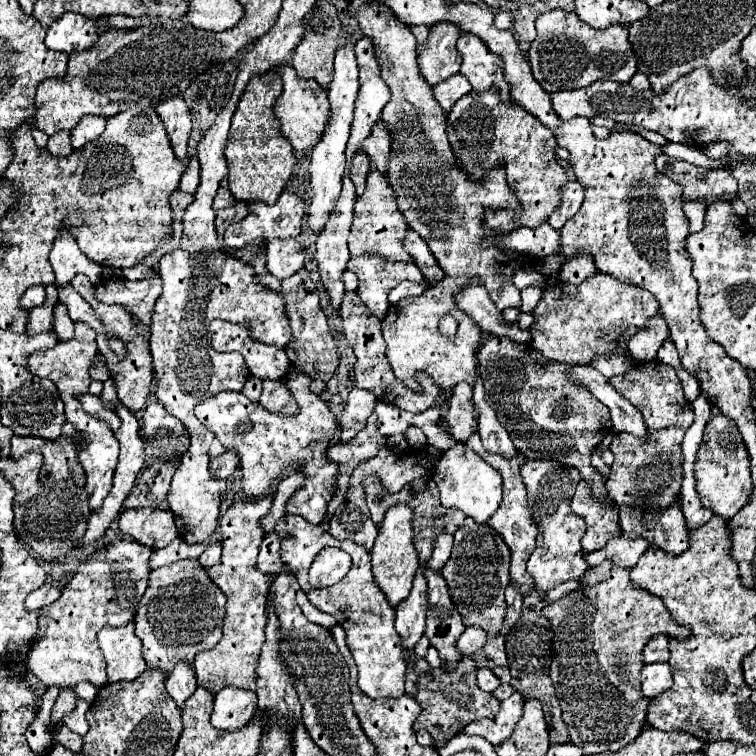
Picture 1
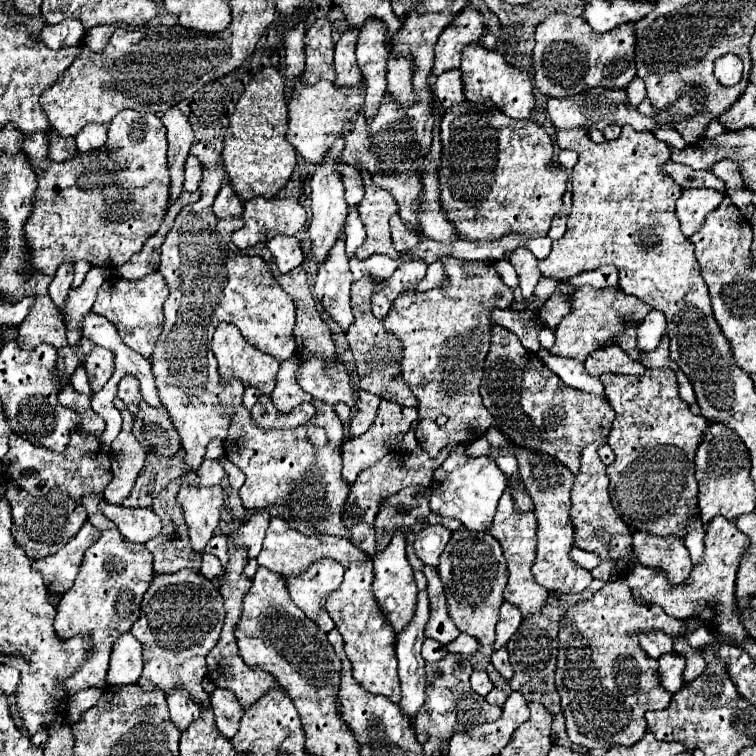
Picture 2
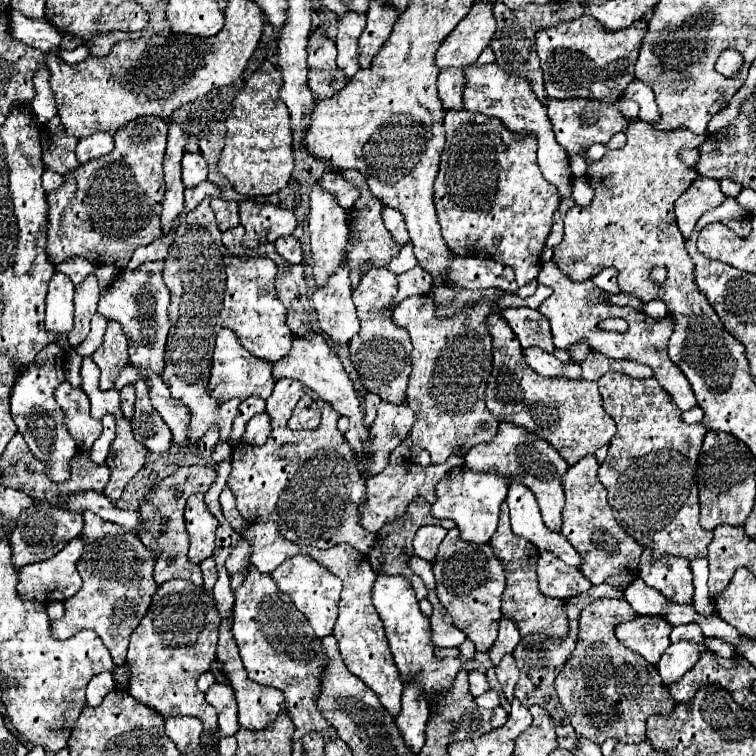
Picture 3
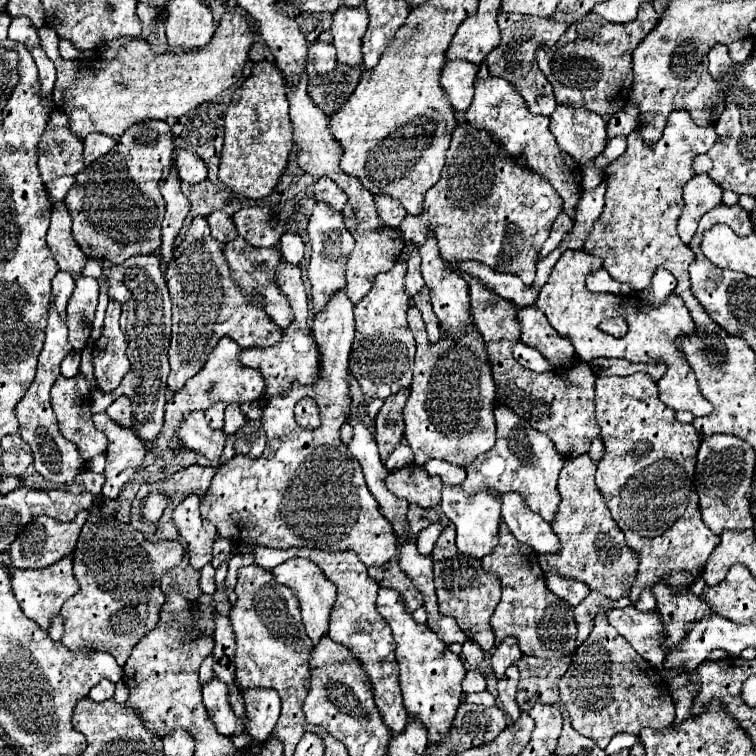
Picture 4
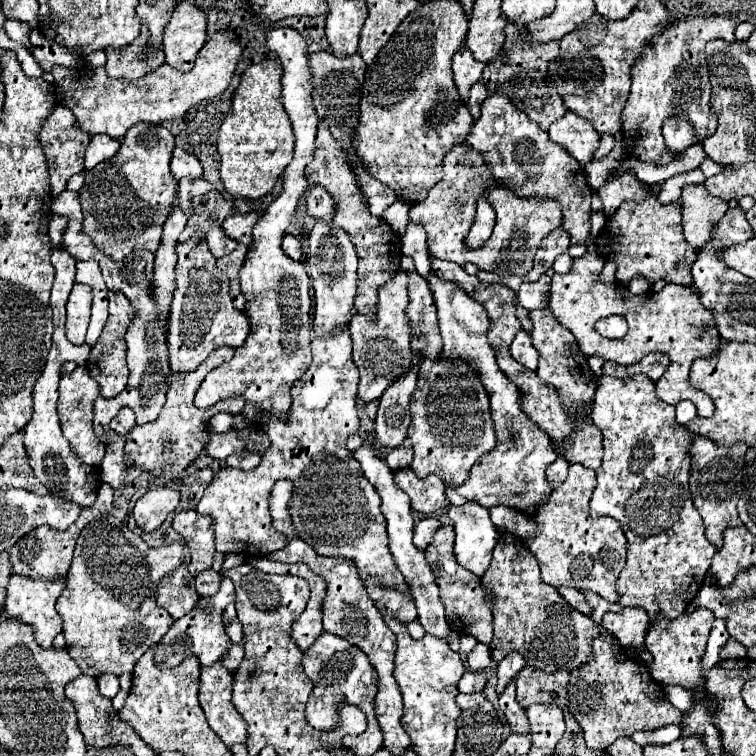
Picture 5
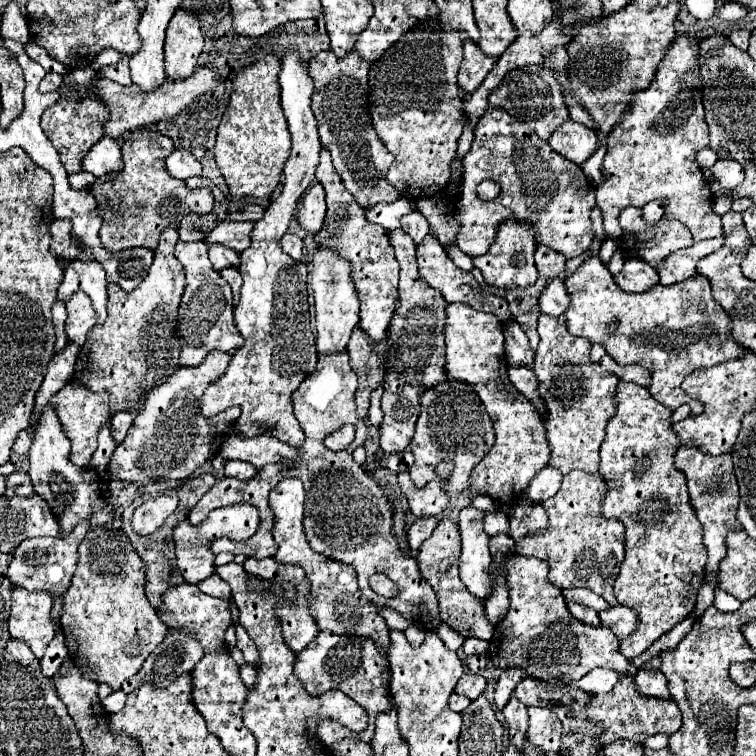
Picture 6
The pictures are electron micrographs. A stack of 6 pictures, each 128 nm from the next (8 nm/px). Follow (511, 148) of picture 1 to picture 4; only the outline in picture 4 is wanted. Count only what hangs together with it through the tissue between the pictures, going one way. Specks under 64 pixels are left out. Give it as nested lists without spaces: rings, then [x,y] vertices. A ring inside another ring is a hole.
[[[458,124],[442,176],[424,196],[422,214],[406,214],[400,224],[404,240],[418,246],[426,242],[428,234],[436,236],[440,258],[446,262],[478,260],[496,272],[516,274],[526,284],[532,284],[536,254],[560,212],[562,200],[548,180],[506,156],[484,130]]]

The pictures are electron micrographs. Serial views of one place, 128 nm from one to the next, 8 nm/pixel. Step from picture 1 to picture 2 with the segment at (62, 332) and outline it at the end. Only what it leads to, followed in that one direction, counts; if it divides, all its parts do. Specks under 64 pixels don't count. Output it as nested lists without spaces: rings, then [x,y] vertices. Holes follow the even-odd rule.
[[[94,266],[80,288],[74,288],[68,296],[66,302],[66,328],[68,328],[68,344],[76,344],[76,340],[80,340],[82,336],[82,320],[84,316],[92,310],[92,304],[96,300],[96,292],[102,286],[102,282],[110,276],[108,268],[98,268]]]

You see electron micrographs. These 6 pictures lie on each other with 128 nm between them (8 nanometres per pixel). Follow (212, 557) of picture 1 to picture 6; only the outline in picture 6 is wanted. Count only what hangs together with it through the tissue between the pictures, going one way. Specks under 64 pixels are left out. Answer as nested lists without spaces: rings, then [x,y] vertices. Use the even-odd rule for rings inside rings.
[[[212,574],[210,578],[202,580],[198,584],[198,588],[208,594],[208,596],[214,596],[214,598],[222,598],[222,600],[230,600],[230,588],[228,584],[218,576],[218,574]]]

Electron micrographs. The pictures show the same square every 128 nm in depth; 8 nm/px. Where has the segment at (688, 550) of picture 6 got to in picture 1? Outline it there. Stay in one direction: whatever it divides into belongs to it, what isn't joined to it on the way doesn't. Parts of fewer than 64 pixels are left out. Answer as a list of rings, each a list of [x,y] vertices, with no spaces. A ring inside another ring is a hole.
[[[654,362],[636,364],[624,376],[614,376],[608,380],[618,394],[622,394],[630,404],[634,404],[644,416],[648,428],[648,438],[637,438],[632,434],[614,435],[610,450],[614,452],[612,472],[606,480],[608,498],[618,506],[636,506],[648,510],[664,510],[678,502],[680,480],[682,480],[682,452],[680,444],[684,432],[694,420],[694,412],[686,402],[680,380],[672,366]]]

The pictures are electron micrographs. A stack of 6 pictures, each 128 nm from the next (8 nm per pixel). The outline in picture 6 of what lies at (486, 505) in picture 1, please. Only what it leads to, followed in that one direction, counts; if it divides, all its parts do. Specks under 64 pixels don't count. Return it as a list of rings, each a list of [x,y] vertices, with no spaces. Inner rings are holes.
[[[476,508],[460,510],[460,536],[462,536],[462,554],[460,554],[460,578],[466,584],[468,592],[480,600],[486,600],[492,590],[490,580],[490,550],[488,534],[482,528],[484,512]]]

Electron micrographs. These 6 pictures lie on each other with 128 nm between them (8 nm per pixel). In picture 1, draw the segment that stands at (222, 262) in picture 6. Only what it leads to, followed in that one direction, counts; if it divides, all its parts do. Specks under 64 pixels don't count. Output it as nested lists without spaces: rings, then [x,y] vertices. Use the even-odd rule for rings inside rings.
[[[222,180],[220,188],[218,188],[218,194],[214,198],[214,210],[228,208],[228,206],[234,206],[234,204],[236,204],[236,200],[234,200],[234,196],[228,190],[228,180]]]

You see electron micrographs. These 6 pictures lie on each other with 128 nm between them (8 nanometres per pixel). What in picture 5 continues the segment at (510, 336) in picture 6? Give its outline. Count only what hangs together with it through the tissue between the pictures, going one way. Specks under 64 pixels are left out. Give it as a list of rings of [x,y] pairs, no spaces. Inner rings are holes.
[[[520,330],[514,338],[514,342],[510,344],[510,354],[512,354],[512,358],[516,358],[522,366],[526,366],[530,370],[534,370],[538,364],[538,352],[530,342],[530,334],[524,330]]]

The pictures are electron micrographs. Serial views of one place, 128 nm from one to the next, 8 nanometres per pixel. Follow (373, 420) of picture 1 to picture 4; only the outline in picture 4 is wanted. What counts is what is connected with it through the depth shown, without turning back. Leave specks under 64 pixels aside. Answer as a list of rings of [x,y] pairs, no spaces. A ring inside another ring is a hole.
[[[402,388],[400,392],[388,396],[384,400],[384,406],[380,408],[376,416],[376,444],[380,448],[380,456],[386,462],[390,452],[400,444],[404,436],[404,420],[402,420],[402,408],[406,404],[410,390]]]

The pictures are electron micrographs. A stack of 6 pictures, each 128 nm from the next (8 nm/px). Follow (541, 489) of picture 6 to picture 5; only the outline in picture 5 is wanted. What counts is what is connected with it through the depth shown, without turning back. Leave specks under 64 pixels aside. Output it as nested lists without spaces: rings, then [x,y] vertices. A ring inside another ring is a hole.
[[[556,460],[550,464],[550,468],[546,470],[546,478],[552,484],[552,490],[556,490],[568,476],[568,462],[566,460]]]

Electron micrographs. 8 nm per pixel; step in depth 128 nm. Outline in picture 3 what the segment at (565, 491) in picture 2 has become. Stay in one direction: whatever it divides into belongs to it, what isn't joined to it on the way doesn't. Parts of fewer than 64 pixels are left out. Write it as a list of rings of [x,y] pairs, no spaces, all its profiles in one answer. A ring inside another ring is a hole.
[[[500,422],[498,426],[498,434],[490,444],[480,444],[476,448],[472,448],[466,456],[466,466],[472,472],[498,472],[502,478],[510,480],[520,480],[526,488],[530,488],[538,500],[540,512],[542,512],[542,520],[548,528],[552,528],[554,532],[560,530],[562,524],[562,508],[564,508],[564,490],[560,484],[560,478],[564,476],[564,472],[568,470],[568,464],[564,462],[564,458],[552,448],[552,444],[548,444],[544,438],[522,430],[516,424],[508,424],[508,422]],[[542,552],[538,560],[538,582],[544,596],[560,600],[578,596],[592,586],[580,570],[564,564],[552,552]]]

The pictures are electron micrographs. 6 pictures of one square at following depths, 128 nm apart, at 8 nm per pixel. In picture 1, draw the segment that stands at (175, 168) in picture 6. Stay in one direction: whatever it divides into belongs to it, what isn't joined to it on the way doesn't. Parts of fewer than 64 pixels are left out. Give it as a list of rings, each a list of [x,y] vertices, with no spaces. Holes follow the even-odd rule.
[[[192,156],[190,160],[188,160],[188,166],[186,166],[186,170],[184,170],[184,174],[182,174],[182,180],[180,180],[180,190],[184,190],[184,192],[188,192],[188,194],[194,194],[196,192],[196,188],[198,188],[198,182],[200,182],[200,168],[198,168],[198,158],[196,156]]]

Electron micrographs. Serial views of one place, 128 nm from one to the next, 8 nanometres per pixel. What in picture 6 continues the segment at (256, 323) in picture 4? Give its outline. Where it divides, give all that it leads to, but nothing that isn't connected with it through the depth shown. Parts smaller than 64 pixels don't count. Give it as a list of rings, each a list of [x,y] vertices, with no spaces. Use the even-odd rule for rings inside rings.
[[[178,242],[176,258],[186,270],[186,290],[178,310],[178,338],[182,342],[180,366],[198,366],[208,352],[234,352],[242,346],[242,336],[234,324],[234,306],[222,296],[222,276],[208,260],[208,246],[204,242]]]

